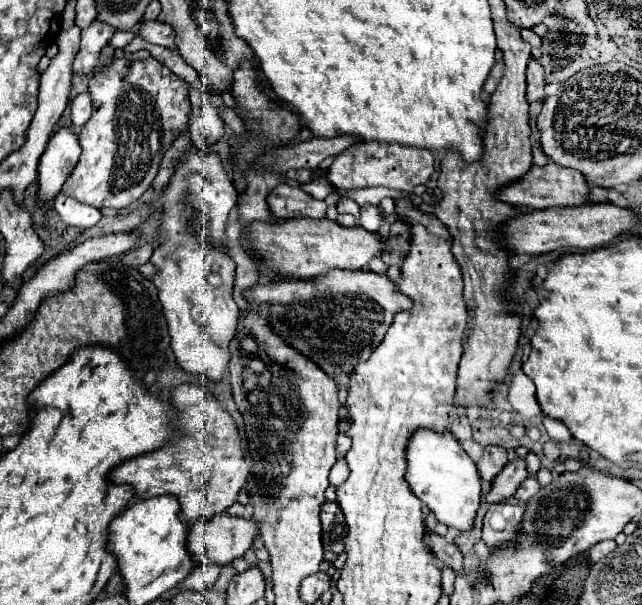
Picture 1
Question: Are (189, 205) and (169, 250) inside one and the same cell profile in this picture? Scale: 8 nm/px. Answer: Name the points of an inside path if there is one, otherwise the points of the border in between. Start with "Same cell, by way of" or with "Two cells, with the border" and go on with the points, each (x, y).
Same cell, by way of (180, 238)

